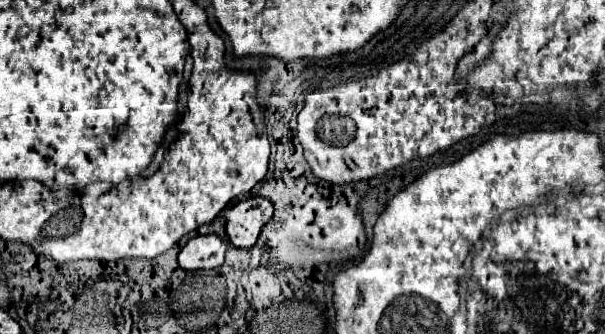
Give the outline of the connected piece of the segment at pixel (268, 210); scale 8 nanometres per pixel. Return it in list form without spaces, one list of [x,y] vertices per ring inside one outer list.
[[[243,197],[225,213],[227,237],[235,247],[253,247],[261,227],[273,217],[273,203],[265,197]]]

